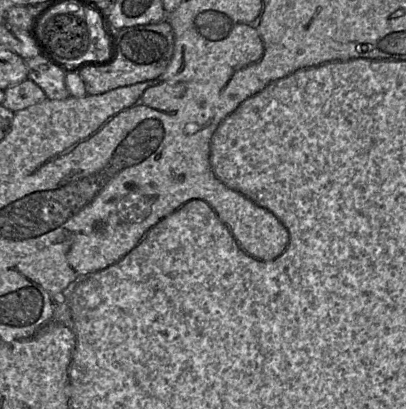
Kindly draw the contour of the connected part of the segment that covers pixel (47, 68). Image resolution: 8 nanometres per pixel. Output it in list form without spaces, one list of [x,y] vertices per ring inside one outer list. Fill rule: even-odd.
[[[41,56],[24,59],[27,65],[27,78],[36,83],[48,99],[62,100],[68,98],[65,74],[49,60]]]

